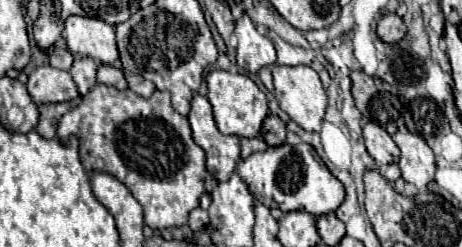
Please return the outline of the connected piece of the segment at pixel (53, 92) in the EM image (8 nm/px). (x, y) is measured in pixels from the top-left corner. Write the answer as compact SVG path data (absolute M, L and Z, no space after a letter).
M50 64L38 66L30 76L28 76L28 92L32 100L38 104L48 104L48 102L68 102L78 98L76 84L72 76L64 70L52 68Z

